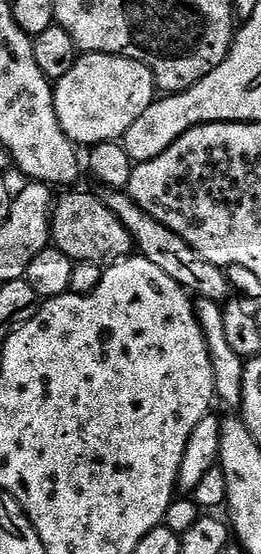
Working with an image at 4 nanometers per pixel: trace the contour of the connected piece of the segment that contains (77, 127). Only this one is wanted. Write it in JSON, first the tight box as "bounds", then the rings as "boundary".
{"bounds":[53,52,155,146],"boundary":[[[87,52],[78,55],[75,66],[71,66],[68,74],[56,81],[53,90],[55,114],[59,118],[59,126],[67,134],[74,145],[94,146],[101,143],[120,141],[135,126],[135,122],[153,104],[155,99],[155,81],[153,72],[146,66],[126,56],[112,56],[102,52]]]}

